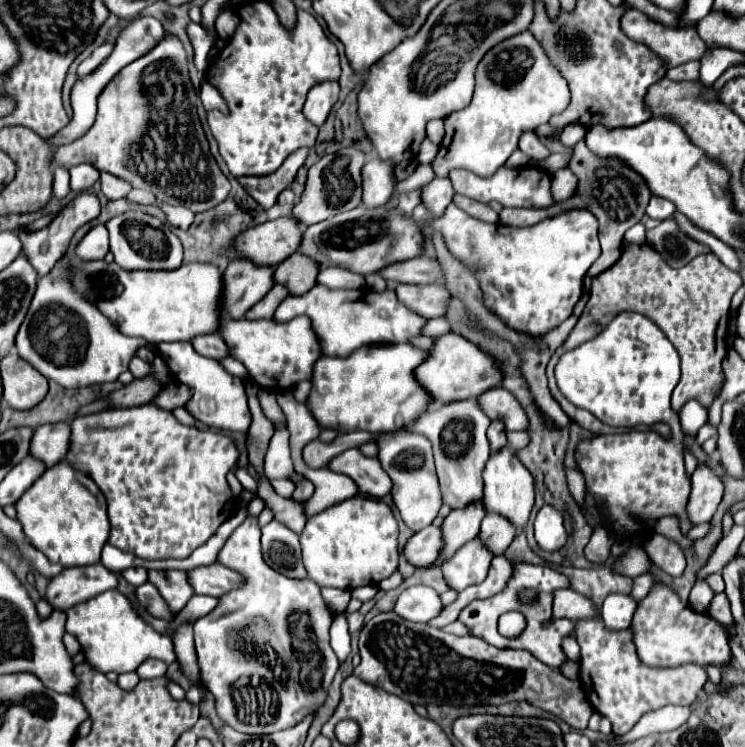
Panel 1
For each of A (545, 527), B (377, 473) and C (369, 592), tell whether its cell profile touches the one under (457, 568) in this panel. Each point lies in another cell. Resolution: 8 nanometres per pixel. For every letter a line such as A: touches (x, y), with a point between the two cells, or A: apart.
A: apart
B: apart
C: apart

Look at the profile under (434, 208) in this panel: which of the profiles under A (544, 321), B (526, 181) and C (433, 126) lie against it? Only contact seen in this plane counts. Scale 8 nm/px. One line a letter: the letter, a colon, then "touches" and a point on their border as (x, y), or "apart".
A: touches (444, 212)
B: touches (451, 184)
C: apart

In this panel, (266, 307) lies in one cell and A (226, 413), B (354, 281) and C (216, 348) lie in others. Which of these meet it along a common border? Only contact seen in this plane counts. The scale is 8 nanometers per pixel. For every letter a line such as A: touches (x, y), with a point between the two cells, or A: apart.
A: apart
B: apart
C: apart

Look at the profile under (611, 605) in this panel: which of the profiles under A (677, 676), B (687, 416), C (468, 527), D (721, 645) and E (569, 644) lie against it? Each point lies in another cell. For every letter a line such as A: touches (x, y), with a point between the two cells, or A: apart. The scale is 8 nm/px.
A: touches (610, 629)
B: apart
C: apart
D: touches (633, 614)
E: apart

